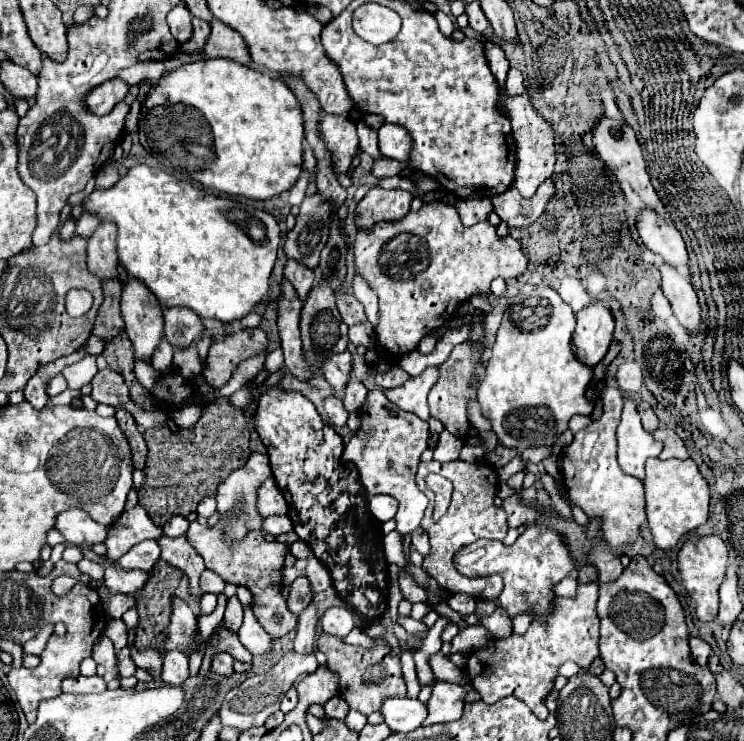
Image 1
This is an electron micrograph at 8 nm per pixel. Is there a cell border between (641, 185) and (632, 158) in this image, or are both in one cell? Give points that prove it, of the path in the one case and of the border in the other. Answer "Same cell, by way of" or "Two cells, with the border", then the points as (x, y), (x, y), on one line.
Same cell, by way of (637, 172)

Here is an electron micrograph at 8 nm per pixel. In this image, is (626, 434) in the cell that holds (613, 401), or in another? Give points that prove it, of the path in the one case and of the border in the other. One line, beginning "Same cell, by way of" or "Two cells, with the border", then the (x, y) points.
Two cells, with the border (624, 398), (622, 415), (616, 432), (618, 441), (618, 461), (619, 465), (621, 466), (621, 469), (627, 475), (642, 480)

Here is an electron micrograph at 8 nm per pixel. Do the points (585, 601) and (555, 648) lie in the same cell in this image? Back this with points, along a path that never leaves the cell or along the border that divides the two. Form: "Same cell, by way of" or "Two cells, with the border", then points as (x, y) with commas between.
Same cell, by way of (556, 640)

